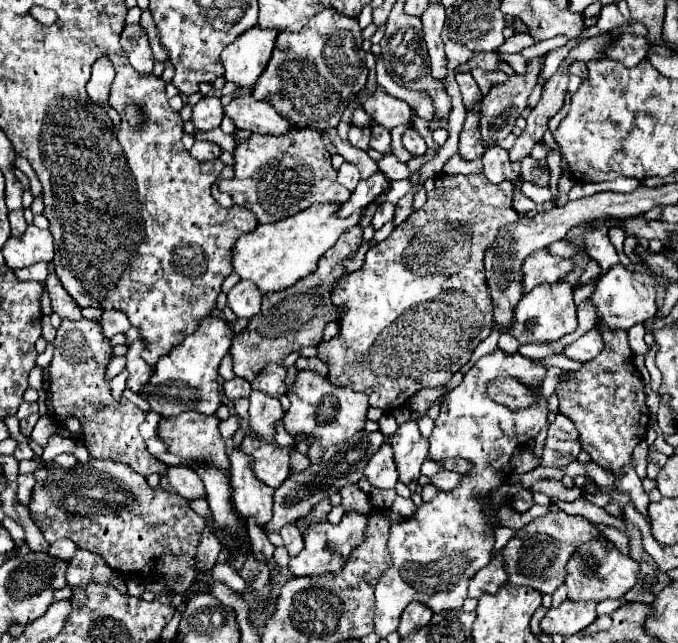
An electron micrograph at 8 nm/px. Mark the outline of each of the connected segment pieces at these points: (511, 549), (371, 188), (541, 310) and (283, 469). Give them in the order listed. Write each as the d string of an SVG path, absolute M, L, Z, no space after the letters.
M561 510L541 516L541 526L537 526L537 532L541 534L519 534L513 540L509 540L503 548L503 558L509 582L535 588L541 594L553 594L555 588L559 588L565 582L565 564L577 550L577 546L589 540L603 540L601 532L589 520L581 516L569 516Z
M375 172L373 176L369 176L369 180L359 180L357 190L353 190L351 198L339 208L339 216L347 218L355 210L367 208L375 198L379 198L389 188L391 188L391 182L383 172Z
M567 282L541 284L533 288L515 308L515 324L508 330L521 344L525 342L551 342L559 340L565 334L571 334L577 328L577 310L573 304L573 286Z
M245 436L241 442L241 450L253 456L253 470L261 482L271 488L279 488L287 476L291 476L291 460L289 452L293 446L281 448L273 442L259 440L255 436Z

